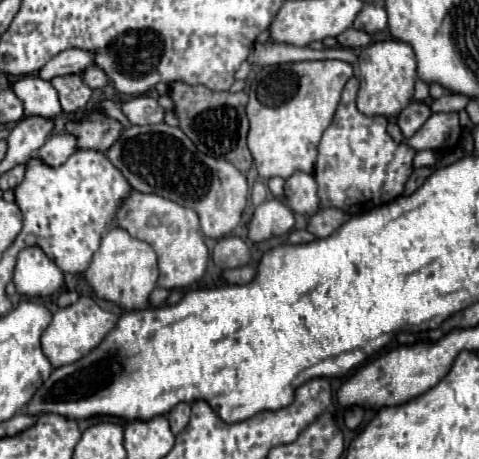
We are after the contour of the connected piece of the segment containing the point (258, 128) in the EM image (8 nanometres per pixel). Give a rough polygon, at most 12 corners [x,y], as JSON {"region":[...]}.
{"region":[[344,61],[264,67],[250,83],[258,175],[314,173],[354,75]]}

